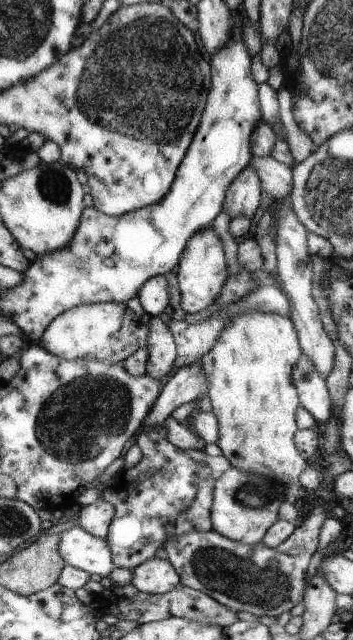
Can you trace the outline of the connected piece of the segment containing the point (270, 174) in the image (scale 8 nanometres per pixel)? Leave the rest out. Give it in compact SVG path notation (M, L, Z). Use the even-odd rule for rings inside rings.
M254 155L249 164L261 178L262 190L272 194L275 200L288 198L292 190L292 169L272 157Z

